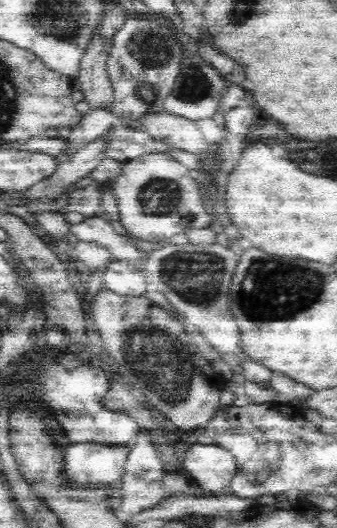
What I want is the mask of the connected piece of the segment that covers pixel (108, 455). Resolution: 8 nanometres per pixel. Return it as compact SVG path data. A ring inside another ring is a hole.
M85 444L73 445L66 449L61 460L61 469L58 471L60 487L64 491L97 491L121 480L128 457L128 448L104 447L104 445Z

